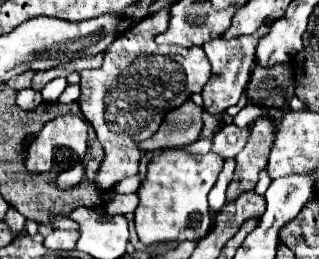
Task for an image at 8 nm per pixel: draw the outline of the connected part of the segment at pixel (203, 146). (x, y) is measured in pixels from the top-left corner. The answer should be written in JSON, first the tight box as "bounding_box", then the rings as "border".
{"bounding_box":[185,119,224,155],"border":[[[220,119],[220,127],[215,131],[214,135],[212,135],[211,137],[205,138],[205,139],[199,139],[196,142],[186,146],[185,149],[188,152],[201,154],[201,155],[204,155],[210,152],[215,134],[218,133],[222,129],[223,124],[224,124],[224,121]]]}

